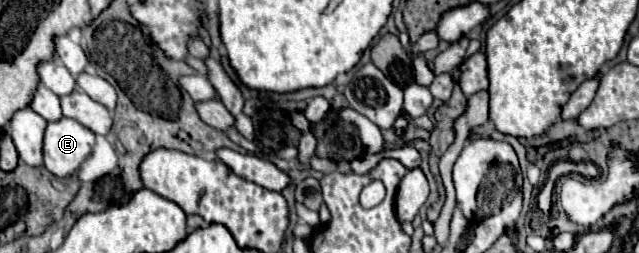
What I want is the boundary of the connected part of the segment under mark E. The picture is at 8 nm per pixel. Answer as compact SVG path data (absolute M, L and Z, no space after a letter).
M61 118L59 122L49 122L45 130L43 158L45 168L57 178L69 178L75 174L91 154L95 146L95 134L83 124Z

